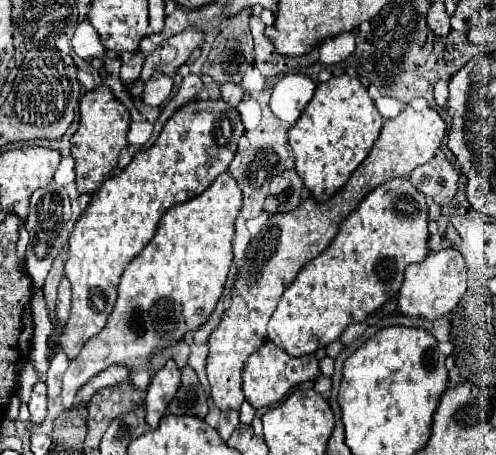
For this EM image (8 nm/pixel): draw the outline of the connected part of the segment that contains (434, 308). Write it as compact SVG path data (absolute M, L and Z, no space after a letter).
M452 247L430 251L424 261L406 267L404 283L398 293L398 305L404 315L440 319L458 305L464 291L466 291L466 267L462 253Z

